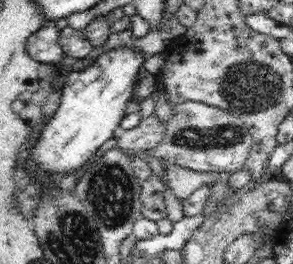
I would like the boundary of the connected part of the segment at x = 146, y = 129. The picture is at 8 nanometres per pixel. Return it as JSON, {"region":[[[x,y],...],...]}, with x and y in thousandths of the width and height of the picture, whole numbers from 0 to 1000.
{"region":[[[519,432],[509,447],[485,451],[481,470],[437,492],[410,492],[396,523],[403,557],[430,587],[464,587],[474,572],[532,564],[553,538],[567,500],[567,473]]]}

